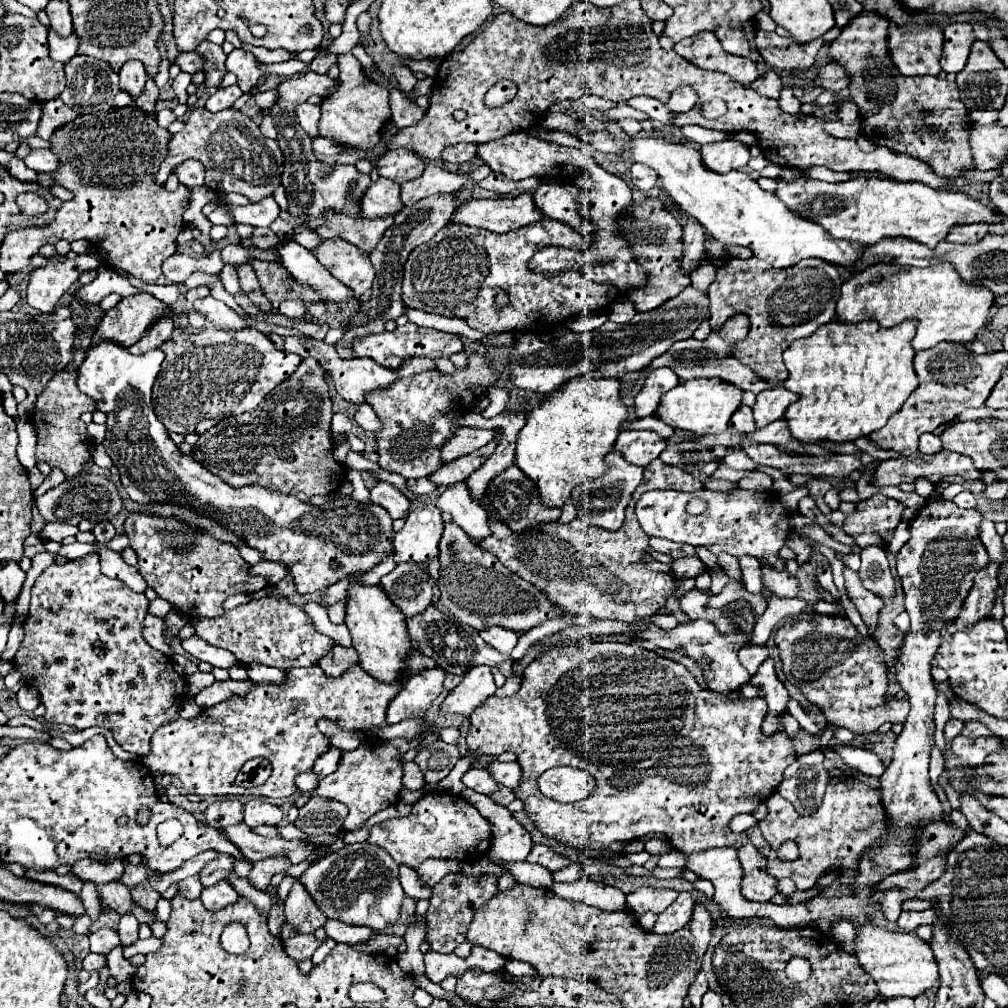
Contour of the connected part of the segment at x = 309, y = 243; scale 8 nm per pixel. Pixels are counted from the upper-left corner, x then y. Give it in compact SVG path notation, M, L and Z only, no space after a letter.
M299 226L293 235L293 239L301 246L305 246L305 248L315 248L321 242L319 234L309 230L307 226Z

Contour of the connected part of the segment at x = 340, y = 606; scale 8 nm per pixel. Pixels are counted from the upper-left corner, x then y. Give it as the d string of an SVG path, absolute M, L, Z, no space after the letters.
M335 602L335 606L327 606L327 614L329 614L331 622L335 622L335 624L343 622L343 618L345 618L345 606L347 606L347 602Z

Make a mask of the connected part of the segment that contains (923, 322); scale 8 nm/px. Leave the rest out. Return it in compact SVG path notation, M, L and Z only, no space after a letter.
M877 262L865 268L863 272L853 274L847 282L841 286L841 298L837 302L837 318L843 322L861 322L865 318L875 318L881 326L889 328L905 318L917 318L917 334L913 338L913 350L925 350L933 348L937 342L973 342L979 330L987 324L987 316L991 306L995 304L995 296L985 290L985 286L967 284L963 278L959 278L959 272L951 262L941 262L927 268L911 268L911 266L899 266L895 262Z

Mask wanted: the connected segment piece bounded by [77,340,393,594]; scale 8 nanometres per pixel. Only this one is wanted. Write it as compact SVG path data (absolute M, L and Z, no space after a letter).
M103 340L95 346L89 346L87 358L79 366L79 390L91 396L97 402L97 410L107 414L107 438L103 442L105 452L113 460L113 464L121 472L121 484L131 500L135 502L179 502L193 508L199 508L213 518L217 518L221 524L231 528L239 538L247 542L247 546L253 546L263 552L267 560L281 562L289 566L289 572L297 584L299 594L315 592L323 586L335 584L355 572L367 572L373 566L377 566L383 558L387 558L393 550L393 528L391 518L387 510L381 506L367 502L355 502L353 498L343 500L331 500L323 506L311 506L305 502L299 502L295 496L285 496L281 492L271 492L259 486L241 486L233 488L225 484L221 478L207 474L207 470L195 462L191 456L185 456L179 452L179 448L169 438L163 424L157 420L153 412L151 402L151 388L159 374L161 362L163 362L163 350L153 350L153 356L133 356L125 346L119 346L117 342Z

